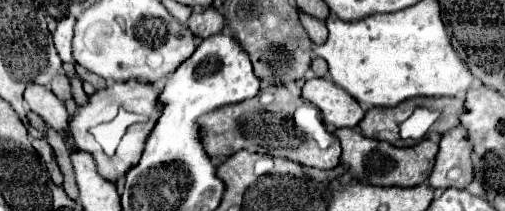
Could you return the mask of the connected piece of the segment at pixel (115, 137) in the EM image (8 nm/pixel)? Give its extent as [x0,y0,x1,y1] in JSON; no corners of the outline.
[68,81,158,181]

